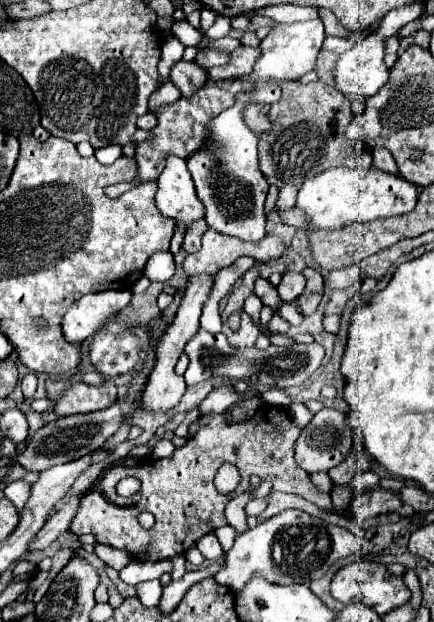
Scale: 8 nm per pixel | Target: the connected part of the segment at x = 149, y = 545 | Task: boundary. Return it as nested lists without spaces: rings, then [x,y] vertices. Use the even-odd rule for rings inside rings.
[[[263,403],[251,417],[239,423],[229,423],[223,413],[209,413],[197,419],[199,431],[179,449],[173,451],[171,457],[145,461],[135,467],[111,467],[93,489],[85,493],[81,505],[71,521],[71,531],[75,535],[91,533],[97,543],[111,545],[117,549],[125,549],[131,553],[135,561],[161,561],[171,559],[187,549],[191,549],[203,535],[213,533],[215,529],[227,525],[225,505],[249,491],[249,477],[259,475],[261,481],[271,479],[273,489],[281,493],[295,493],[319,509],[331,509],[331,495],[319,493],[315,485],[311,485],[309,473],[303,471],[293,459],[293,445],[301,433],[287,415],[287,409],[279,409]],[[223,463],[231,463],[239,469],[241,481],[235,491],[221,495],[215,489],[215,473]],[[125,477],[137,477],[141,487],[131,497],[121,497],[115,487]],[[139,513],[153,513],[155,525],[151,529],[143,529],[137,521]]]

